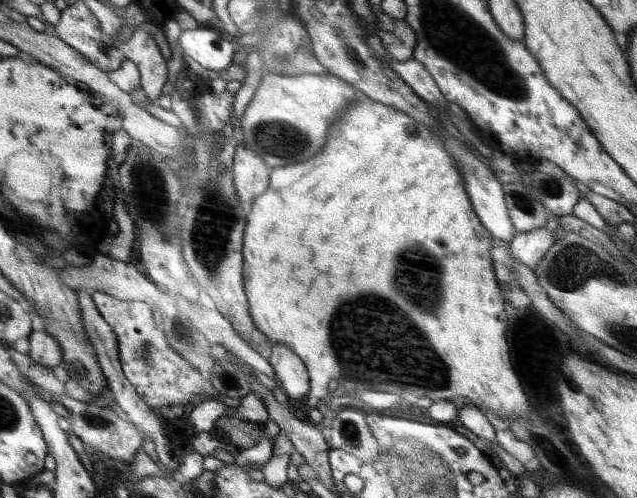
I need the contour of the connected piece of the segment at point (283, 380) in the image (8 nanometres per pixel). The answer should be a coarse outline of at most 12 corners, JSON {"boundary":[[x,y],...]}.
{"boundary":[[274,343],[269,364],[287,397],[309,392],[303,361]]}

